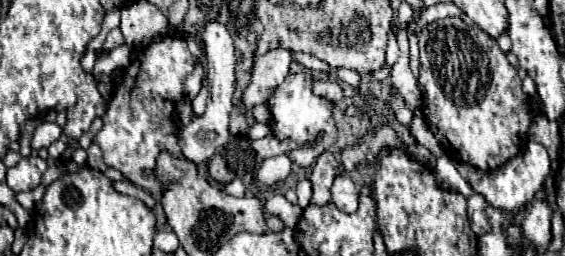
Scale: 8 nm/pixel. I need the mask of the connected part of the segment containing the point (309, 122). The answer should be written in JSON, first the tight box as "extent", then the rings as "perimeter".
{"extent":[266,70,338,168],"perimeter":[[[300,70],[296,74],[290,72],[284,78],[284,82],[280,86],[276,86],[266,100],[266,106],[268,106],[270,116],[272,116],[270,118],[270,130],[272,130],[276,140],[292,138],[298,144],[304,144],[318,130],[324,132],[324,138],[322,138],[320,146],[316,146],[316,148],[296,148],[296,150],[288,152],[288,158],[300,168],[312,166],[318,160],[318,156],[322,152],[330,150],[332,144],[338,138],[338,128],[336,128],[336,122],[334,122],[334,102],[330,102],[328,98],[322,98],[322,96],[316,96],[312,92],[312,84],[314,84],[314,78],[312,78],[310,70]]]}

